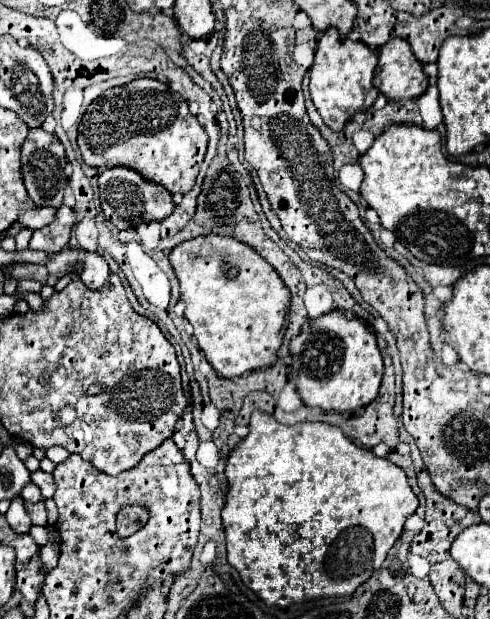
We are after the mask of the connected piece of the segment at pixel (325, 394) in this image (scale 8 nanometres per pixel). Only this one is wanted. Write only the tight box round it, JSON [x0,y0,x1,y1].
[290,312,382,412]

